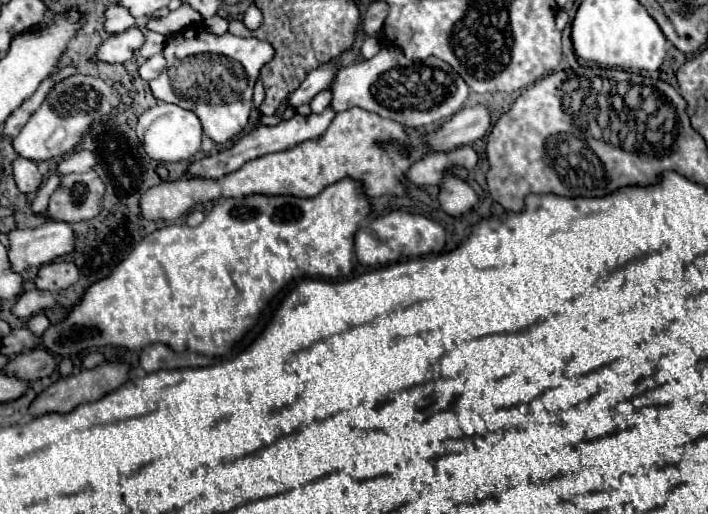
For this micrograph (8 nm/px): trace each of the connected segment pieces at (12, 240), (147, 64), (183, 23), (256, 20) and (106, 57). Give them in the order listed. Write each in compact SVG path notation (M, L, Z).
M45 222L33 230L11 230L7 238L7 256L13 272L23 272L27 266L43 266L75 246L73 230L65 222Z
M155 54L153 58L147 58L141 68L139 68L139 76L143 80L153 80L159 76L159 72L165 68L165 62L163 62L163 54Z
M183 4L179 10L169 12L167 16L161 16L161 18L151 16L145 26L147 26L147 30L155 30L163 36L169 36L187 26L195 26L195 22L201 22L201 16L195 10L191 10L187 4Z
M253 4L247 12L245 12L245 16L243 16L243 24L245 24L245 28L247 30L257 30L259 28L259 24L261 24L261 12L259 12L259 8Z
M129 28L121 34L113 34L109 36L99 50L95 52L95 60L99 62L109 62L109 64L123 64L127 60L133 58L133 54L141 48L143 44L143 34L139 28Z

